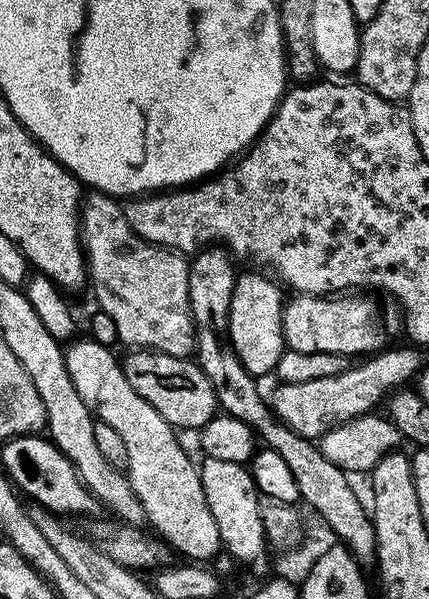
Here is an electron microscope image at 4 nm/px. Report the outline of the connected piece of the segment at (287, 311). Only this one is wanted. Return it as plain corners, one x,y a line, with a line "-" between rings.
296,294
285,303
284,306
284,341
289,349
301,352
303,355
315,357
316,352
325,352
328,356
352,356
355,352
368,352
364,354
376,354
385,347
384,344
384,328
380,325
380,308
372,300
367,300
367,295
364,294
336,294
331,298
317,298
315,296
305,296
303,294

